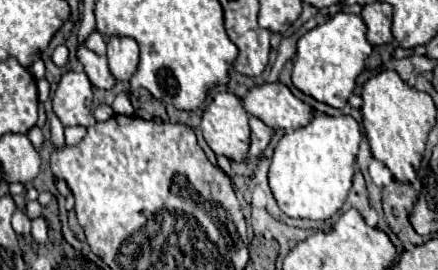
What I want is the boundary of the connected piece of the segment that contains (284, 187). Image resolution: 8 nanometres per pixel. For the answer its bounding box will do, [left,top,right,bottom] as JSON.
[269,115,361,221]

